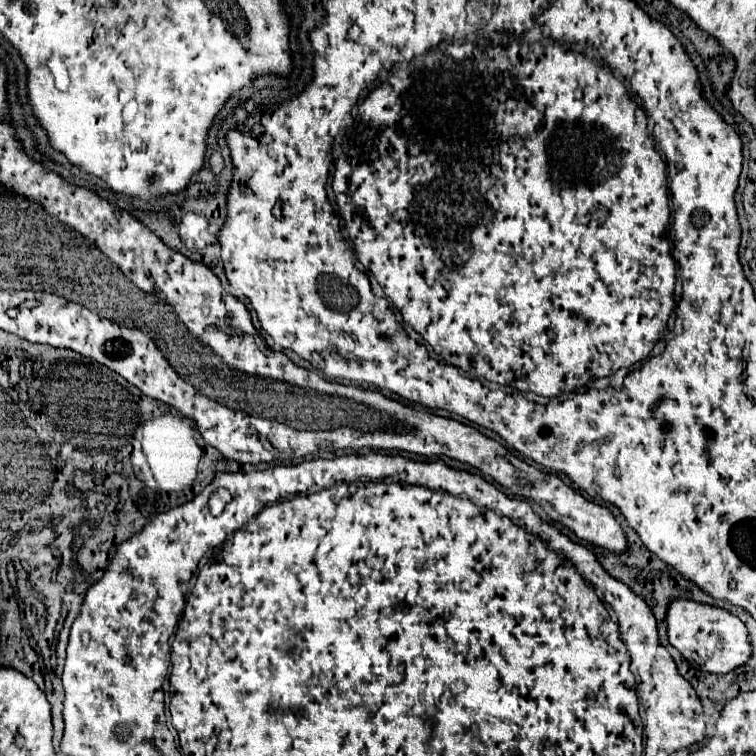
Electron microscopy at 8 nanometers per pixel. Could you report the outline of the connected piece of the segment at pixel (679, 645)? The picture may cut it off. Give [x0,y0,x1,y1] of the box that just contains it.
[668,600,752,674]

